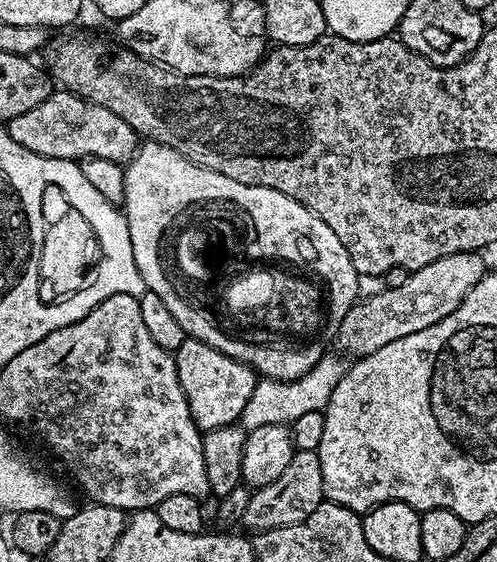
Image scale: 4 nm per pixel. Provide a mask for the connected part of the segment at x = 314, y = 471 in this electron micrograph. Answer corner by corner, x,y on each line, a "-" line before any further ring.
296,449
290,463
274,483
266,483
261,489
253,492
250,507
246,507
243,528
252,529
256,533
264,533
268,529
290,527
294,523
302,523
306,515
311,515
314,507
318,507
326,500
324,480
322,479
322,463
316,451
302,451

